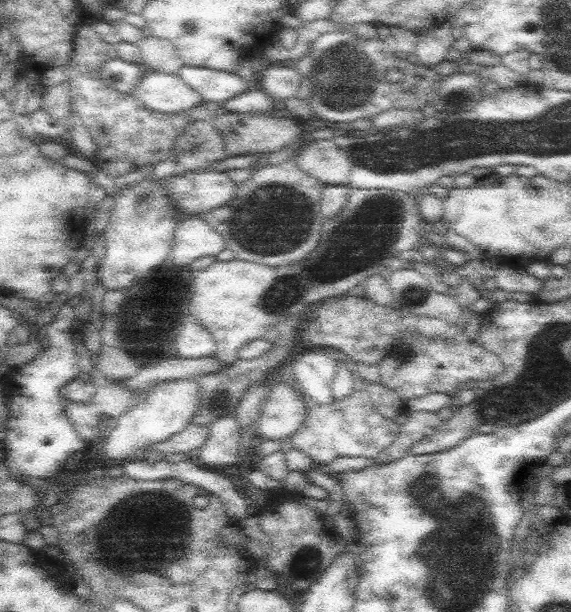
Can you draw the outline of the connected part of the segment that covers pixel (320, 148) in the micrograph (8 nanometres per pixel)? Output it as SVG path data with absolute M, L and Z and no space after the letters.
M334 139L318 140L313 142L303 141L298 165L302 171L316 177L323 184L331 186L349 184L350 172L352 172L352 161L350 154L340 148Z

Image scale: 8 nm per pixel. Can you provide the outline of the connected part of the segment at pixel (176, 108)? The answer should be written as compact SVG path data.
M144 72L133 95L150 110L164 114L182 114L204 102L201 94L186 84L178 73Z

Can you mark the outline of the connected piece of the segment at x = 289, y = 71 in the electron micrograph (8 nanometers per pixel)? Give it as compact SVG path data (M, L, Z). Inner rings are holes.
M274 63L264 69L259 76L259 87L278 103L297 96L301 82L297 67L281 66Z

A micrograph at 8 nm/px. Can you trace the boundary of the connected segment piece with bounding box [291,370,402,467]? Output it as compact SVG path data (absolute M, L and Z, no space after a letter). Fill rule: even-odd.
M356 370L352 372L352 385L352 393L344 401L319 407L311 405L303 426L291 437L294 448L304 452L320 467L342 457L374 459L400 435L402 419L388 419L379 414L366 391L365 380Z

